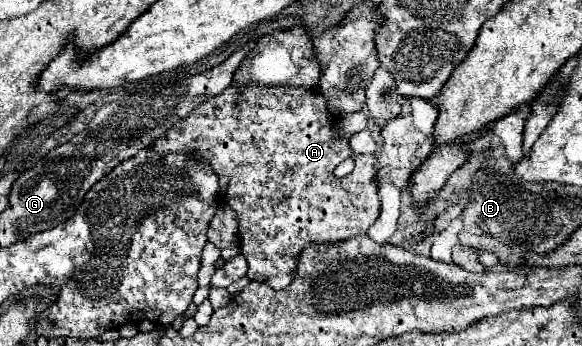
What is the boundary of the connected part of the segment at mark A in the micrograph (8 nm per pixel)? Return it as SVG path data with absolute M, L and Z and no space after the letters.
M230 85L224 93L218 93L218 97L210 97L210 101L204 101L202 105L198 105L198 109L192 109L188 113L188 117L184 117L182 121L174 123L170 131L166 131L162 137L158 137L158 141L154 143L154 151L158 153L184 153L184 151L196 151L200 153L206 161L212 163L214 171L220 177L220 197L224 203L228 203L236 213L238 213L238 225L240 225L240 249L242 255L248 261L248 279L266 283L272 289L286 289L296 273L296 263L298 257L302 253L302 249L310 247L310 243L318 243L318 245L328 245L328 243L338 243L338 241L346 241L350 237L356 235L366 235L366 231L376 223L378 215L380 215L380 201L378 201L378 185L376 185L376 169L374 163L376 159L372 155L356 155L354 157L354 169L350 175L346 177L336 177L334 169L346 159L352 157L352 149L348 145L348 139L334 139L334 123L336 119L332 119L326 113L326 99L318 93L318 89L298 89L298 87L258 87L258 85L250 85L246 89L238 89L236 85Z

